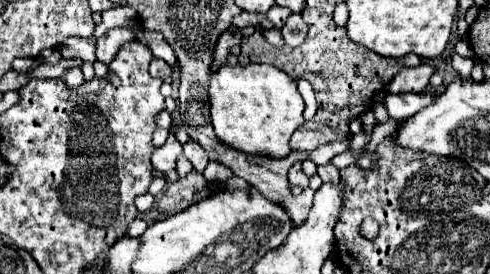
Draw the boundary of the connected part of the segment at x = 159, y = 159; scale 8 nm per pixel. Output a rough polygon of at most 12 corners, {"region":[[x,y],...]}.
{"region":[[170,132],[164,146],[156,148],[152,166],[160,172],[176,168],[182,144]]}

